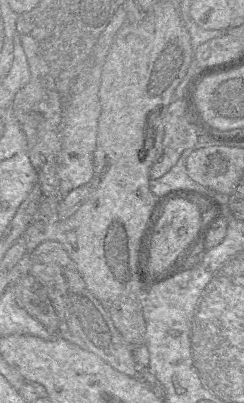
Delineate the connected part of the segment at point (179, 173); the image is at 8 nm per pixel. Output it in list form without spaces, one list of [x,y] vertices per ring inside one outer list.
[[[200,141],[188,149],[185,149],[181,156],[179,157],[177,163],[163,176],[158,179],[150,179],[149,181],[149,189],[156,196],[161,196],[167,191],[175,188],[191,188],[199,191],[204,191],[212,196],[215,195],[216,192],[194,182],[186,172],[186,160],[189,155],[201,148]]]

